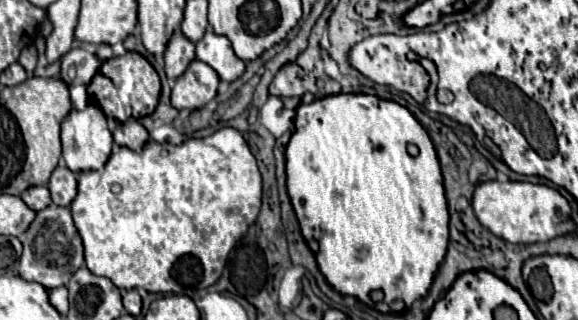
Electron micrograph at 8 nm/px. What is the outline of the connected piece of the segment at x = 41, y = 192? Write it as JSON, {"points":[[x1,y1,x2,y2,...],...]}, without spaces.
{"points":[[32,186,28,188,22,196,20,196,32,210,44,210,46,206,52,204,52,198,50,198,50,190,46,186]]}

